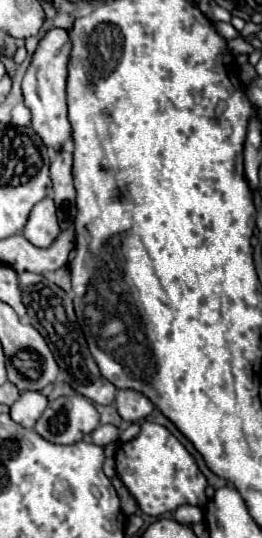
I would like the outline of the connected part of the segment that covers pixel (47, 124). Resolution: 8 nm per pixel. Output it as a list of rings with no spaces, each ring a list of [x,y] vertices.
[[[51,27],[43,39],[39,41],[31,65],[23,77],[23,97],[25,105],[31,109],[31,125],[35,133],[43,139],[47,147],[63,147],[63,143],[71,135],[71,125],[67,121],[67,95],[65,95],[65,85],[67,85],[67,65],[69,65],[69,55],[71,55],[71,39],[69,39],[69,29],[63,27]]]

